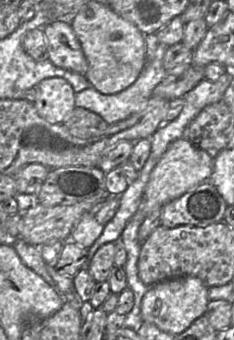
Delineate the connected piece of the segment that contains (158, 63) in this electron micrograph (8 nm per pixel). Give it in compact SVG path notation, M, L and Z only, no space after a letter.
M159 43L152 60L149 60L137 80L127 89L112 95L105 95L94 87L81 90L75 94L75 107L82 107L101 116L109 125L125 120L146 108L155 87L166 77L163 57L167 46Z

